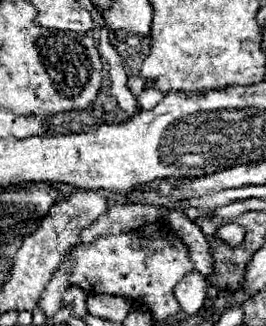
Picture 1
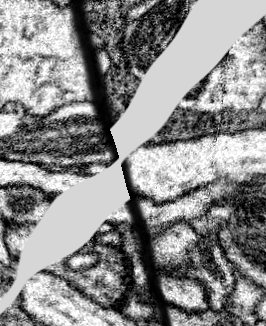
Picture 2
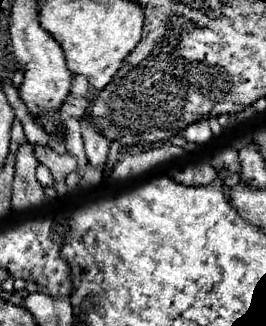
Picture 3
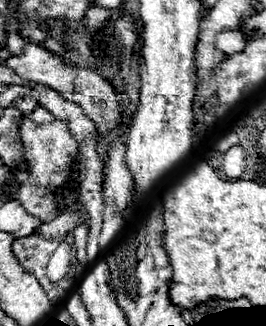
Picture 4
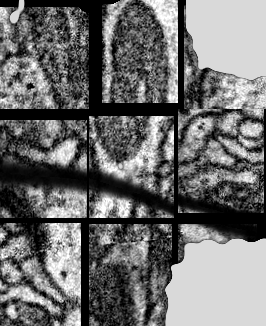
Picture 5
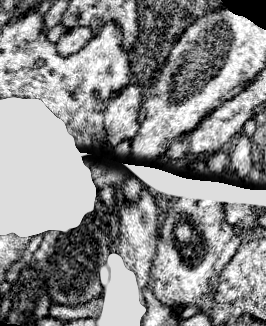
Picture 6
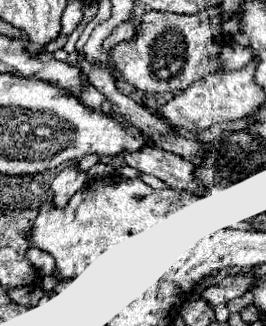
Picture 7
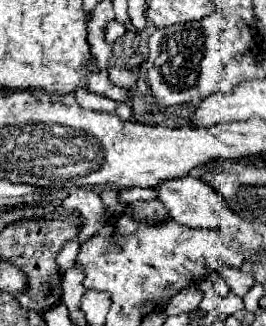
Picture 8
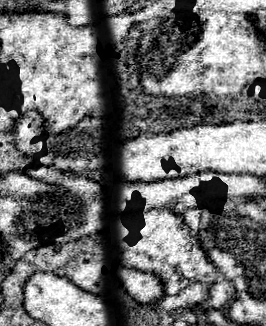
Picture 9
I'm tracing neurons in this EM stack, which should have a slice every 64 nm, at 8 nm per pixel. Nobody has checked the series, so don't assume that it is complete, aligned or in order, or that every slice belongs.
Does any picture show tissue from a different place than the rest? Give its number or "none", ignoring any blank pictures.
3

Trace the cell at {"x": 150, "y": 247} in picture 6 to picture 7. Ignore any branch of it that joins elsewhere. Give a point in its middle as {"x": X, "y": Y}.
{"x": 221, "y": 97}

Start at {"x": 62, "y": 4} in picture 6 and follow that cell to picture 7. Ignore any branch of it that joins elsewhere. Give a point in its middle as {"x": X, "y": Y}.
{"x": 29, "y": 298}

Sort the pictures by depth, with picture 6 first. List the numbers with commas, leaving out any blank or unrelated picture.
6, 7, 5, 8, 1, 4, 2, 9

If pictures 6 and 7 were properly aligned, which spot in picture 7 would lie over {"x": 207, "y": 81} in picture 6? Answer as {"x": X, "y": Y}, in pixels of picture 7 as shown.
{"x": 28, "y": 115}

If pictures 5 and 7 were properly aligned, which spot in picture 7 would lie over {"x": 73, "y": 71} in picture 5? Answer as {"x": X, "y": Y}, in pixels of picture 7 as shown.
{"x": 6, "y": 191}

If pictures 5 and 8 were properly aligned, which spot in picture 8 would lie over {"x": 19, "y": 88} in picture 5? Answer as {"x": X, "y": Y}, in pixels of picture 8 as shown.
{"x": 14, "y": 252}

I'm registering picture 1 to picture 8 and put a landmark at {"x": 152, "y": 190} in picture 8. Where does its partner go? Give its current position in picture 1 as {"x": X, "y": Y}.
{"x": 117, "y": 193}

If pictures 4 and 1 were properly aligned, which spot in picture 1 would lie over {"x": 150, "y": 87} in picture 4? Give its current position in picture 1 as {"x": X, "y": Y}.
{"x": 39, "y": 176}

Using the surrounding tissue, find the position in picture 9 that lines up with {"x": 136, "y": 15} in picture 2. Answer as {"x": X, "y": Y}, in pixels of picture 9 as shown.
{"x": 146, "y": 26}

